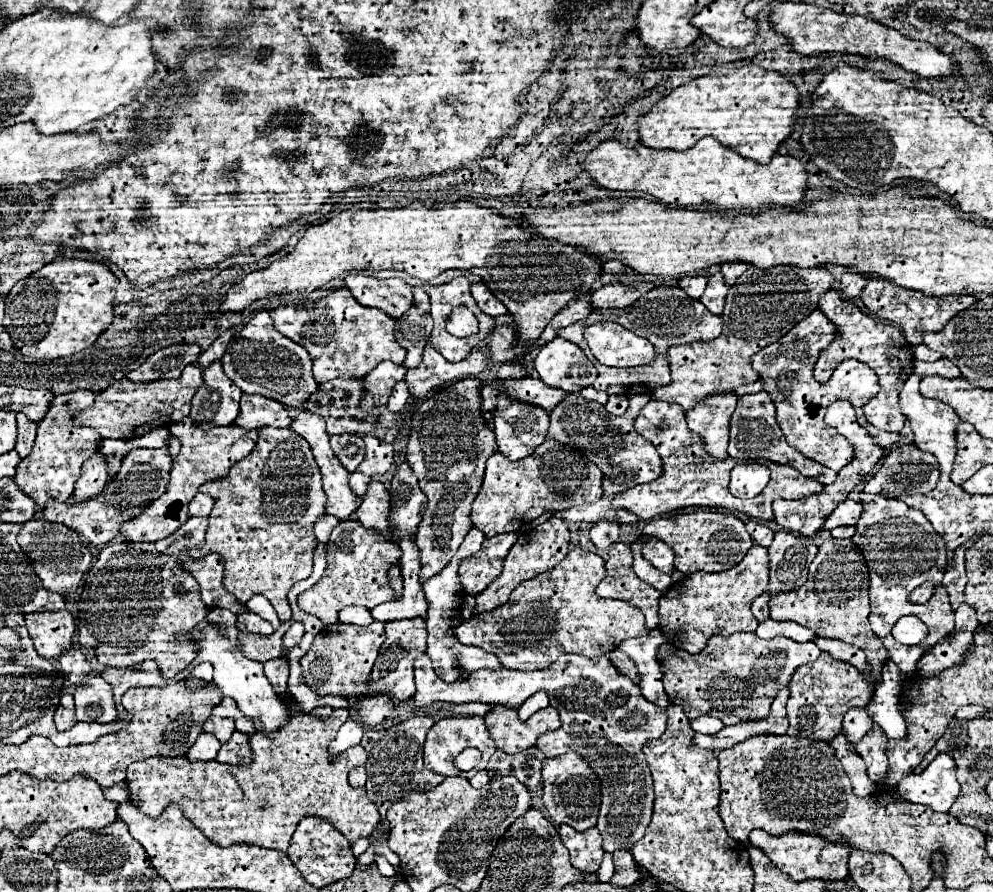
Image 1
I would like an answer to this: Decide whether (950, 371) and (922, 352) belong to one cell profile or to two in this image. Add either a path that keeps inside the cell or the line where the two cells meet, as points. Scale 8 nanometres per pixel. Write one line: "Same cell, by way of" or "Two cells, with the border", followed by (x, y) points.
Two cells, with the border (914, 359), (919, 359), (927, 362), (934, 362), (937, 361), (939, 358), (943, 357)

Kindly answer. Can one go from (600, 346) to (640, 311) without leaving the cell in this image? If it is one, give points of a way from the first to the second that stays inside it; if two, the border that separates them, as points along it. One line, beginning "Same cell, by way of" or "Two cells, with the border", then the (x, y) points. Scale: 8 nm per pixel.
Two cells, with the border (584, 337), (584, 331), (592, 323), (611, 321), (620, 324), (627, 330), (633, 331), (640, 337), (646, 338), (655, 348)

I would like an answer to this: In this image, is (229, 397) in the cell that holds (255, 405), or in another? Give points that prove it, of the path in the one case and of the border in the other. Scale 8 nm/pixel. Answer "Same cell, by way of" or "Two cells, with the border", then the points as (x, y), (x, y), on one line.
Two cells, with the border (235, 423), (235, 420), (239, 415), (242, 393)

